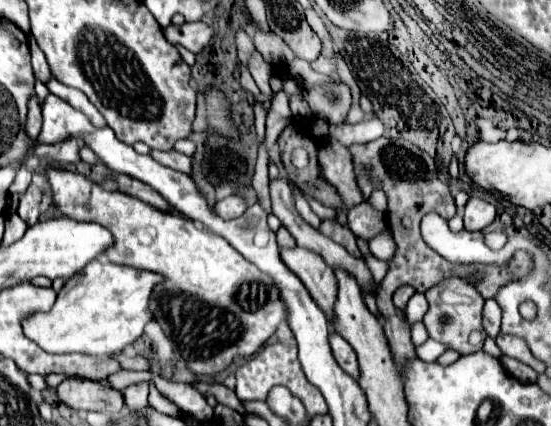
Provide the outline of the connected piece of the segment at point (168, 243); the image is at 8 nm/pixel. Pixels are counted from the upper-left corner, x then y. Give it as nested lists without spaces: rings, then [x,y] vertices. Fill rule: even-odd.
[[[47,168],[47,182],[51,188],[53,204],[63,212],[63,216],[73,220],[89,220],[105,226],[113,234],[113,244],[103,252],[109,262],[125,264],[137,270],[149,270],[163,276],[163,282],[155,284],[149,300],[153,318],[161,324],[167,338],[173,342],[173,356],[179,366],[189,368],[195,374],[215,376],[231,366],[237,356],[249,358],[255,354],[269,336],[275,334],[281,320],[285,320],[285,308],[279,300],[275,282],[263,276],[259,268],[247,262],[225,238],[207,230],[199,222],[157,210],[129,194],[119,190],[107,190],[101,184],[91,182],[83,174]]]

